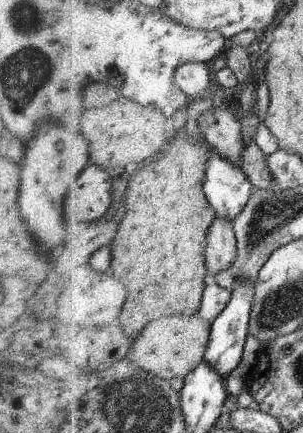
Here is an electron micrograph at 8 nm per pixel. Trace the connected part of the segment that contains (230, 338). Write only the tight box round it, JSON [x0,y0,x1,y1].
[206,278,256,379]

